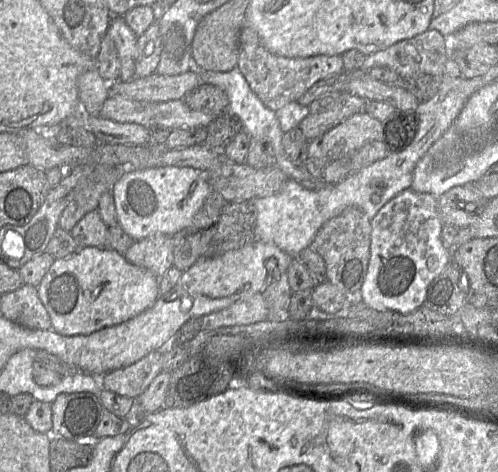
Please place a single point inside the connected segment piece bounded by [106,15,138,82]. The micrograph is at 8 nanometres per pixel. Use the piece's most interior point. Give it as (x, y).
(125, 41)

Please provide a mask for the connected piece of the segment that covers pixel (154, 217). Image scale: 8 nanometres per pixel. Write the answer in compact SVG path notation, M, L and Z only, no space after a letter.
M163 166L126 172L113 186L118 225L134 239L154 233L173 236L191 225L210 194L204 172L192 167Z

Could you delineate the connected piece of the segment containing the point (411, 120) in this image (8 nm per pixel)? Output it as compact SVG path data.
M397 111L393 118L383 124L383 142L390 153L397 153L412 143L418 132L419 118L416 112Z

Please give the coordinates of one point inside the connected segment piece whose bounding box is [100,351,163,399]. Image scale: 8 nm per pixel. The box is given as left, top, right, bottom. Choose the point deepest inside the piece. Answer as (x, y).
(131, 381)

